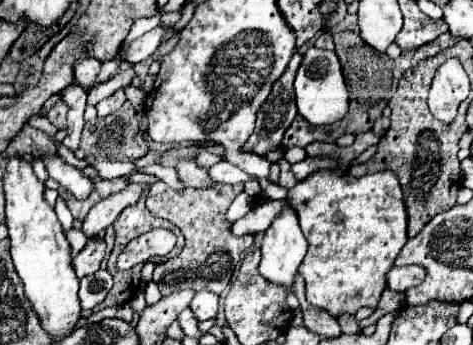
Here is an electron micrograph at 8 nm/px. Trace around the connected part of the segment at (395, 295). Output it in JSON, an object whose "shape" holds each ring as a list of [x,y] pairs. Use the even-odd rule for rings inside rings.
{"shape":[[[384,290],[379,304],[374,310],[374,314],[366,318],[366,320],[360,320],[358,326],[364,328],[368,324],[376,324],[376,320],[386,314],[386,312],[392,312],[392,310],[400,310],[402,304],[404,304],[404,294],[402,292],[392,292],[392,290]],[[390,294],[390,296],[388,296]]]}

